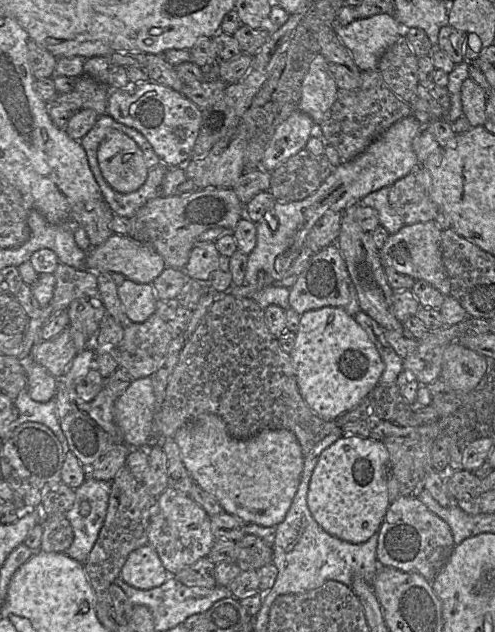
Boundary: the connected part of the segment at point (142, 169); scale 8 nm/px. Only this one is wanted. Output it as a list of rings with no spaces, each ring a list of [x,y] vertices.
[[[112,131],[100,143],[97,159],[103,178],[121,194],[137,191],[149,169],[138,145],[127,135]]]

